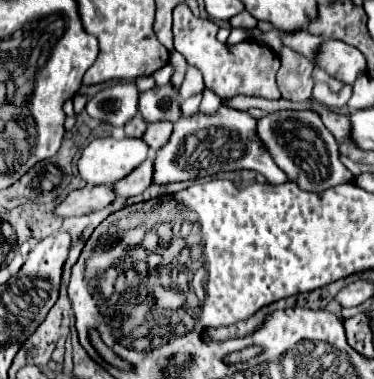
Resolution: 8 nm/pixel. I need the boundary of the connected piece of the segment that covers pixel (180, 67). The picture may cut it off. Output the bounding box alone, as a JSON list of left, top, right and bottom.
[170,51,186,87]

